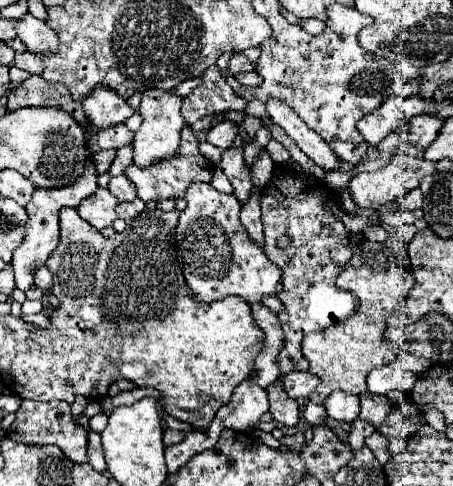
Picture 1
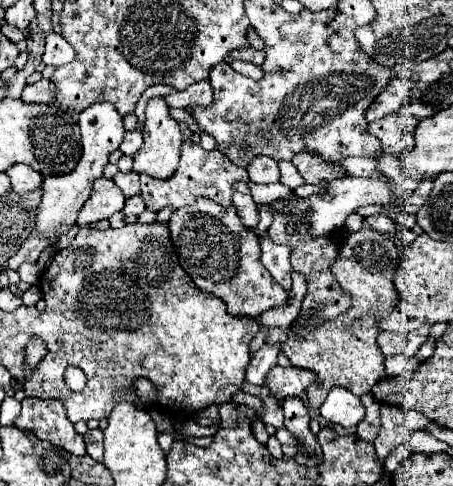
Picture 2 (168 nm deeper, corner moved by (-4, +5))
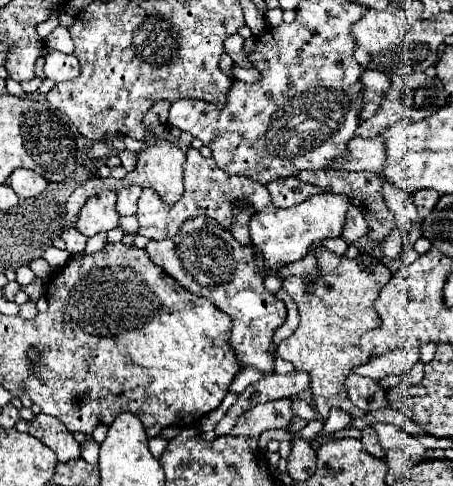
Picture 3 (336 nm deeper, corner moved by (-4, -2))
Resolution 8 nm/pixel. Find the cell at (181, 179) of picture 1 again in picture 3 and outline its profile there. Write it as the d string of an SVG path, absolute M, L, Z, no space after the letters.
M189 149L187 163L185 163L185 193L173 207L161 203L159 195L153 189L143 189L143 193L139 197L139 209L137 209L139 235L145 235L149 239L167 239L171 235L177 235L181 225L187 219L193 219L197 215L211 217L221 227L229 227L231 225L231 203L235 199L251 201L255 211L263 211L265 207L271 205L271 195L265 185L245 179L245 177L227 175L225 171L221 171L217 167L215 159L205 159L197 149Z

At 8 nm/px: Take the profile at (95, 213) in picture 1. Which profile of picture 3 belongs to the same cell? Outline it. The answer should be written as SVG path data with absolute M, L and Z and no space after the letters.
M101 191L85 201L75 219L75 229L85 237L93 237L103 231L111 231L119 223L119 215L115 211L117 193Z

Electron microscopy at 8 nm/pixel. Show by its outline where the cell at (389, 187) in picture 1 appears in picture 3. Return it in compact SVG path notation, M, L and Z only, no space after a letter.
M321 193L289 209L275 209L273 205L269 205L265 211L259 211L257 215L253 215L251 225L249 225L251 245L263 257L263 269L257 273L261 277L279 275L283 267L303 259L311 245L319 245L323 239L329 239L329 237L339 237L343 223L345 223L345 213L347 213L349 203L351 199L347 195Z

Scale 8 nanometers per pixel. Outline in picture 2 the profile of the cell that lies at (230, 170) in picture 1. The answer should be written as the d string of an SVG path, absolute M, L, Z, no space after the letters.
M243 182L233 184L233 206L237 208L237 214L243 222L243 226L253 230L259 222L259 208L257 208L253 196L249 194L249 188Z

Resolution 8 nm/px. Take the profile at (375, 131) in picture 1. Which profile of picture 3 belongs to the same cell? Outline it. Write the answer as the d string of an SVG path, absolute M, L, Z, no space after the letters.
M365 69L361 75L361 85L363 85L363 109L359 117L369 119L375 115L383 93L389 89L389 77L381 71Z

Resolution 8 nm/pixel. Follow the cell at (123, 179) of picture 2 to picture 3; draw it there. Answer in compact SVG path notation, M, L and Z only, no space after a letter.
M137 185L117 191L117 195L119 195L119 199L117 199L117 213L119 215L135 215L137 213L137 199L139 199L141 191L143 189L137 187Z

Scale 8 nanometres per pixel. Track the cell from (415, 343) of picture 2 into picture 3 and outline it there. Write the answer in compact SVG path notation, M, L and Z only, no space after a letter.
M415 347L413 349L397 349L397 351L391 351L391 353L371 359L367 365L355 367L353 373L381 381L383 377L405 373L417 361L419 361L419 349L415 349Z

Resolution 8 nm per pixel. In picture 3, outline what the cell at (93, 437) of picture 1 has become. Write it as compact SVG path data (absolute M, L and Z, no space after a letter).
M87 439L81 443L81 459L85 459L91 465L97 465L99 459L99 443L95 439Z

